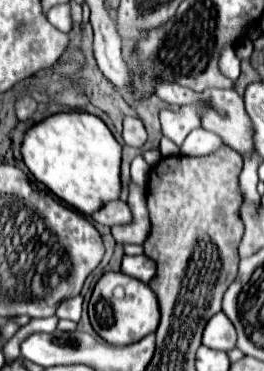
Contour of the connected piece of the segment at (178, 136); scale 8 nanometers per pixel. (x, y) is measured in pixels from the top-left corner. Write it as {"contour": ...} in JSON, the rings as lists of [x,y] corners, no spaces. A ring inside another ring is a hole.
{"contour":[[[183,106],[177,112],[161,110],[163,136],[173,140],[177,146],[181,146],[187,134],[197,126],[201,126],[201,120],[199,120],[199,112],[195,106]]]}

